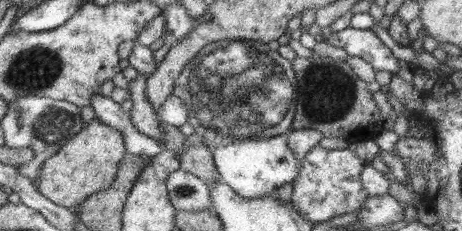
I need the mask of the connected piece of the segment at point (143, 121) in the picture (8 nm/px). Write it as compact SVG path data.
M139 73L133 81L129 81L131 101L133 101L133 109L129 112L130 122L134 128L141 134L153 138L157 143L163 145L162 137L164 129L160 126L158 114L153 104L146 96L147 75Z

